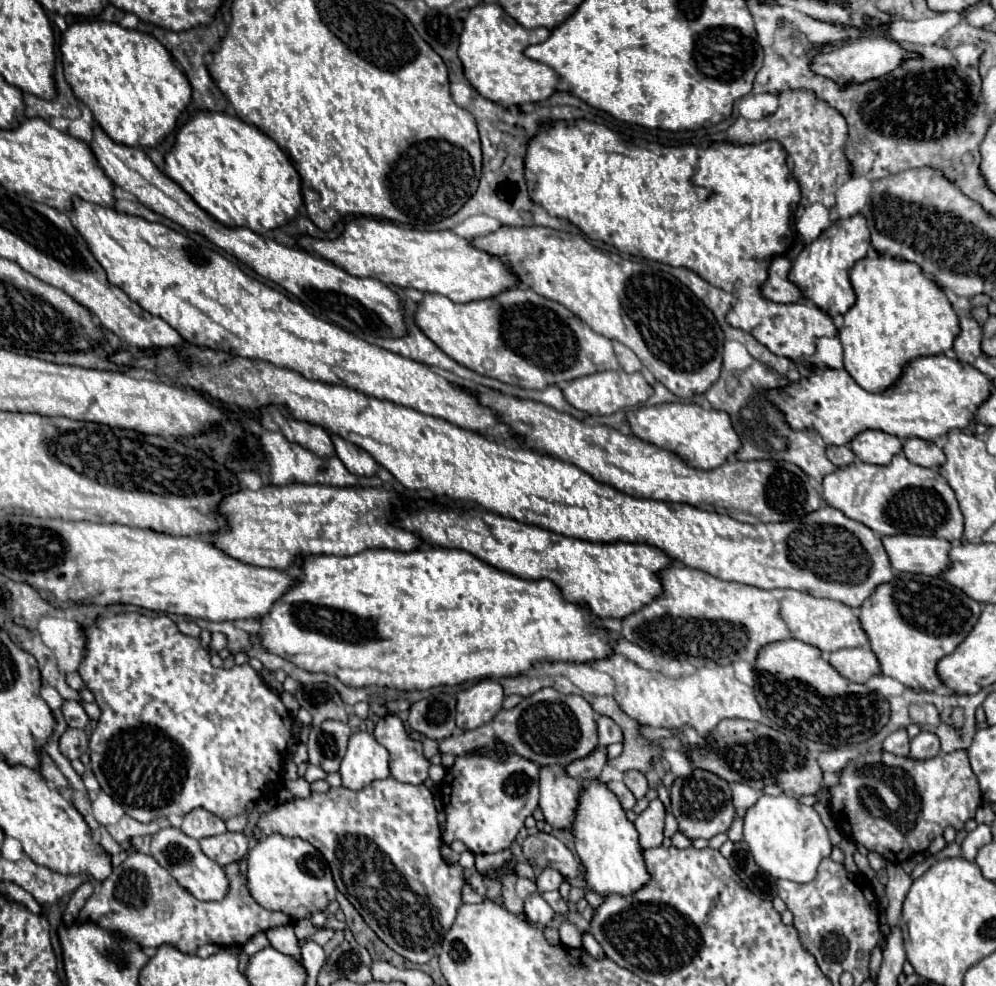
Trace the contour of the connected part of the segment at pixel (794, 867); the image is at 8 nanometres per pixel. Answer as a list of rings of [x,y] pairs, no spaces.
[[[764,794],[758,798],[758,802],[744,816],[744,842],[750,846],[750,852],[762,870],[774,878],[786,878],[792,882],[814,880],[820,860],[830,856],[832,850],[828,830],[818,812],[788,794]]]

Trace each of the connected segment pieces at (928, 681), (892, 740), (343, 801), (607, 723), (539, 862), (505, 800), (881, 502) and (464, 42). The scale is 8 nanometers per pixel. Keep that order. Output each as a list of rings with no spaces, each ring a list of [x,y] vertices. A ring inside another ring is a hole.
[[[906,572],[896,574],[892,582],[880,584],[876,592],[860,606],[860,622],[870,638],[872,652],[880,660],[882,672],[918,692],[932,692],[944,684],[940,674],[936,672],[936,666],[944,656],[952,654],[956,646],[970,634],[978,616],[980,616],[980,604],[970,596],[966,596],[956,586],[950,586],[942,578],[924,574],[906,574]]]
[[[898,730],[898,732],[892,732],[886,740],[884,740],[884,744],[882,744],[882,748],[886,750],[886,752],[890,752],[890,754],[896,754],[896,756],[908,756],[908,750],[910,750],[910,740],[908,740],[908,736],[906,736],[906,730]]]
[[[388,776],[384,780],[374,780],[358,792],[344,786],[330,788],[328,792],[312,792],[308,798],[288,800],[274,806],[270,812],[260,814],[256,828],[262,836],[282,834],[310,842],[330,864],[336,888],[350,900],[376,936],[396,954],[414,964],[424,964],[436,954],[436,948],[440,948],[440,942],[450,930],[456,910],[462,904],[460,890],[464,876],[460,864],[446,864],[440,856],[436,808],[432,792],[424,784],[404,784]]]
[[[600,716],[596,720],[596,726],[598,726],[598,740],[600,740],[602,746],[622,742],[622,730],[614,720],[610,720],[606,716]]]
[[[538,832],[534,836],[528,836],[524,840],[524,854],[532,860],[532,864],[546,868],[552,866],[556,870],[560,870],[566,878],[582,878],[584,880],[584,872],[578,868],[572,852],[552,834],[546,832]]]
[[[508,750],[504,758],[498,754],[468,752],[456,756],[452,768],[446,770],[442,780],[450,786],[450,792],[442,792],[446,810],[444,842],[462,840],[474,854],[488,854],[510,848],[518,830],[524,826],[528,814],[538,806],[538,766],[514,750]]]
[[[896,454],[888,466],[854,462],[828,474],[822,482],[822,494],[828,502],[842,510],[848,518],[864,522],[878,536],[918,534],[960,540],[964,518],[950,484],[934,468],[912,464],[904,454]]]
[[[478,4],[470,8],[458,46],[458,58],[464,66],[466,80],[480,96],[496,104],[524,104],[546,100],[556,90],[558,76],[550,66],[526,58],[524,48],[544,42],[548,36],[548,28],[524,28],[498,4]]]

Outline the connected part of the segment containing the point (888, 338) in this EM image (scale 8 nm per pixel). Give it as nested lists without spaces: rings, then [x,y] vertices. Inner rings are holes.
[[[878,254],[876,258],[862,258],[850,270],[850,282],[856,292],[854,306],[844,314],[844,326],[838,330],[838,338],[844,348],[844,368],[868,392],[882,392],[892,386],[906,362],[918,356],[944,354],[952,348],[954,338],[960,332],[958,316],[950,306],[946,294],[936,286],[932,278],[924,274],[924,270],[914,262],[902,262],[900,258],[890,258],[886,254]]]

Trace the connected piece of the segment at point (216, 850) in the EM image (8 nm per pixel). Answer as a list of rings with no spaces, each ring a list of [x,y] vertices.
[[[226,832],[220,836],[210,836],[200,840],[200,848],[204,854],[218,862],[220,866],[226,866],[230,862],[238,862],[248,852],[248,836],[244,832]]]

